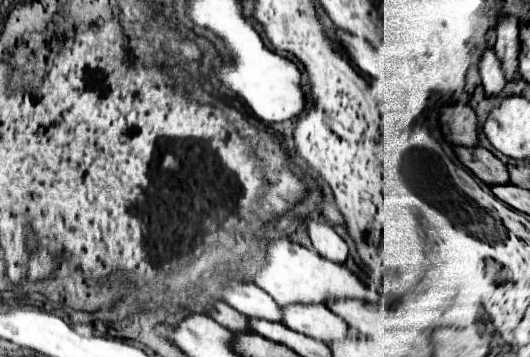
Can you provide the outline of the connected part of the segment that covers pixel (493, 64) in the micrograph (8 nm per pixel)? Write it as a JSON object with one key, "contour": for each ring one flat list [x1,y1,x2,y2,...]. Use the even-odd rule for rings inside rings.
{"contour":[[492,48,482,50,480,60,478,60,478,74,482,78,482,84,484,84,484,90,488,96,502,92,506,78,502,72,502,62,498,60,498,56,494,54]]}

